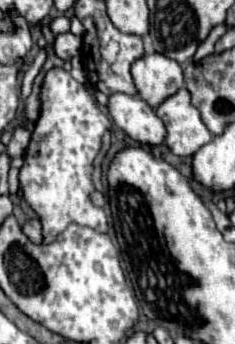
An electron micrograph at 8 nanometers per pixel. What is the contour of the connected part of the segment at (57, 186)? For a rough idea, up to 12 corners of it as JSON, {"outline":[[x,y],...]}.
{"outline":[[50,69],[22,195],[44,243],[70,223],[108,231],[90,201],[110,121]]}

